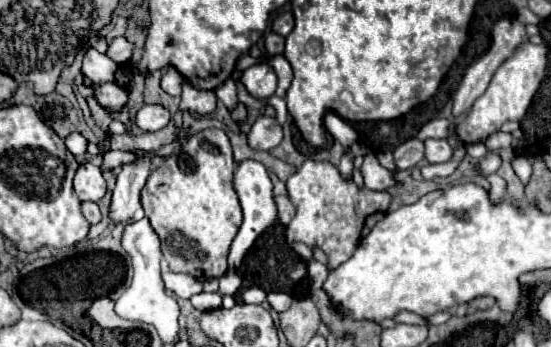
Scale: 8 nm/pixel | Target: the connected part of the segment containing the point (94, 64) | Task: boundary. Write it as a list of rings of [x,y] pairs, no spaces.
[[[87,48],[83,56],[83,74],[93,80],[93,84],[109,82],[115,78],[117,64],[109,60],[105,54],[99,54],[95,48]]]

